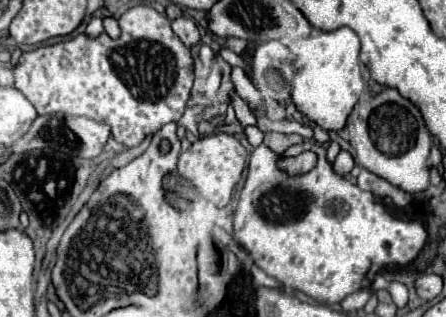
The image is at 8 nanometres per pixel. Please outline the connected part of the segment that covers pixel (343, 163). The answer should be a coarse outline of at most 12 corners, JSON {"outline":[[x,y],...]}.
{"outline":[[341,150],[333,162],[339,176],[347,176],[355,162],[347,150]]}

